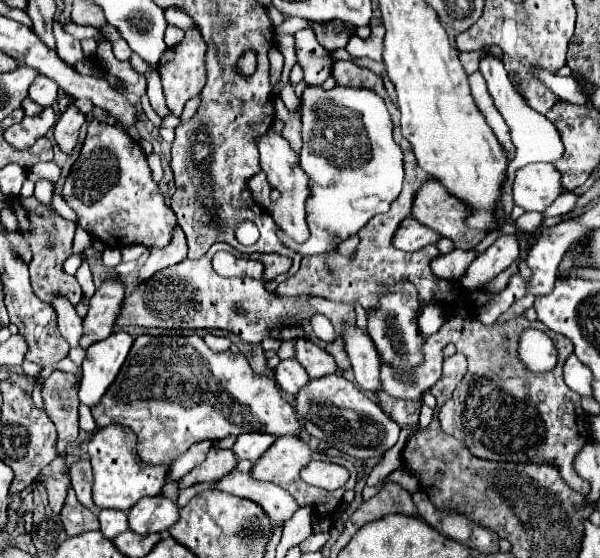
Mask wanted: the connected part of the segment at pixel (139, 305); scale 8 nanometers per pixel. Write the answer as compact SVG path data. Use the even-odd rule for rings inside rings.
M216 243L210 247L210 251L204 257L196 261L184 259L178 265L162 269L152 279L138 285L134 293L124 299L124 307L120 317L116 319L116 325L118 327L140 325L140 327L160 327L160 329L226 329L230 333L236 333L246 343L260 343L268 329L300 323L312 317L314 313L322 313L332 321L336 329L338 369L342 371L350 367L346 351L342 347L342 337L338 337L338 333L342 333L344 321L356 323L352 303L334 303L330 299L318 299L306 295L278 297L276 293L266 291L264 279L220 277L212 268L213 255L220 249L236 257L243 255L226 243ZM260 289L264 289L264 293L260 293ZM238 309L242 309L242 313L238 313Z

